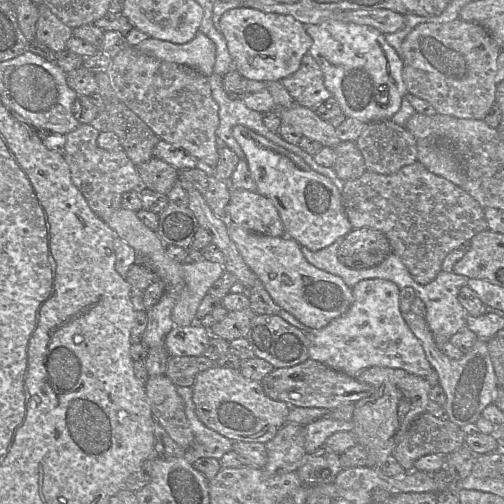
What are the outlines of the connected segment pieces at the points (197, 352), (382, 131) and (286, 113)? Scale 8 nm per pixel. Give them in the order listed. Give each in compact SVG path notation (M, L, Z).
M199 322L189 326L174 326L165 337L164 346L170 356L201 356L211 337L209 329Z
M386 119L367 123L355 143L363 155L366 171L390 175L417 161L416 141L406 127Z
M294 103L294 105L291 105L289 108L276 107L271 111L277 112L282 123L292 125L297 131L301 132L303 136L316 140L323 146L334 148L341 142L337 136L336 128L325 120L321 119L311 108L303 107L298 103Z

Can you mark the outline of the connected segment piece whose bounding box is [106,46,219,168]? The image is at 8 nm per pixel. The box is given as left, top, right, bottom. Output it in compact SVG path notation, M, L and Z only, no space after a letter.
M125 46L112 59L106 73L115 97L137 114L160 140L186 150L199 161L215 168L218 162L216 131L219 126L219 105L212 97L209 77L190 66L145 55L131 46Z

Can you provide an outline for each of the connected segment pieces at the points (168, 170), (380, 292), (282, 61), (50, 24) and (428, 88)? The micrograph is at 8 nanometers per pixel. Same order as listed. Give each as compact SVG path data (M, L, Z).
M155 156L137 165L137 171L145 188L165 195L178 181L179 170Z
M365 279L356 283L352 287L353 300L349 308L325 327L312 329L306 333L309 339L309 358L353 377L371 366L399 368L411 374L426 377L432 366L426 358L420 340L404 320L400 310L400 291L401 289L395 283L385 279Z
M249 7L226 11L220 19L220 32L227 42L233 60L233 68L243 77L256 81L281 81L294 74L300 68L302 58L309 52L313 44L311 36L306 32L305 25L293 16L265 13Z
M38 4L39 19L36 25L36 40L58 53L65 49L67 41L73 36L73 29L65 25L51 10L44 4Z
M458 18L443 24L422 23L408 33L401 45L399 56L403 63L403 80L409 94L428 101L438 114L483 120L495 103L495 76L500 51L488 31L475 22Z

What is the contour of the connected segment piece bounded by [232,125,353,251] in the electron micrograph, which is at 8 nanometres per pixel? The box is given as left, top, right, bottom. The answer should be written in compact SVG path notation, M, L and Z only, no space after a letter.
M236 125L232 134L245 153L256 192L275 205L286 237L311 251L318 251L353 229L344 210L341 193L330 179L312 170L300 156L246 126Z

